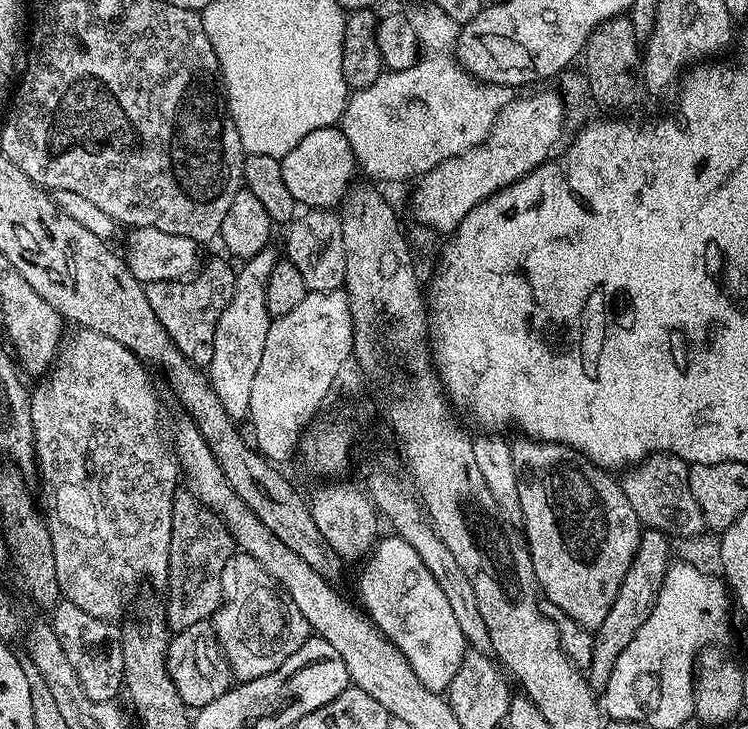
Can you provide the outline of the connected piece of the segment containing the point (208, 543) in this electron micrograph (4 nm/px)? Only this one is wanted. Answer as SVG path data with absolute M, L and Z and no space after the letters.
M190 490L177 491L172 511L170 526L170 558L168 559L168 604L166 615L168 626L173 633L186 630L186 626L194 626L203 620L211 621L220 604L224 601L222 594L222 570L226 570L226 562L230 562L232 553L237 551L236 540L228 529L223 517L218 515L208 504L204 504Z

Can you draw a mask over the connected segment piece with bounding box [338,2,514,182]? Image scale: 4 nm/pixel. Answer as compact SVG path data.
M430 2L416 4L410 11L410 19L422 49L416 64L406 70L385 71L370 86L355 89L349 95L344 114L338 121L338 127L346 134L359 167L368 175L365 177L376 182L419 177L442 161L460 156L481 144L492 133L496 115L514 98L513 89L503 84L485 84L460 65L454 55L458 25L441 7Z

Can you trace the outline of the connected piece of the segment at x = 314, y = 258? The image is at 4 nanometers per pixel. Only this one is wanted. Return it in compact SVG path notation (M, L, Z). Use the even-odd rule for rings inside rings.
M323 208L304 210L287 225L288 237L284 240L286 258L298 266L309 292L338 292L343 289L346 278L346 246L342 246L342 222L335 211Z

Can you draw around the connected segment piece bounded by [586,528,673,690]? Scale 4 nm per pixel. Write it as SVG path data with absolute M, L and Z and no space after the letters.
M650 528L640 533L640 545L634 554L634 562L630 562L630 570L626 570L626 578L622 580L622 586L618 588L618 598L614 598L614 606L610 606L610 614L602 626L595 629L594 658L586 669L589 684L593 689L603 690L610 678L610 672L614 670L614 662L618 662L618 654L630 646L630 638L650 618L654 606L658 602L658 596L662 594L662 584L666 582L666 570L672 556L673 541L663 532Z

